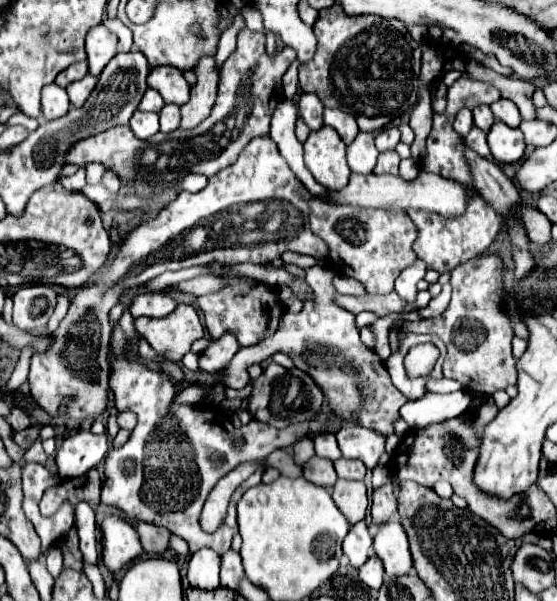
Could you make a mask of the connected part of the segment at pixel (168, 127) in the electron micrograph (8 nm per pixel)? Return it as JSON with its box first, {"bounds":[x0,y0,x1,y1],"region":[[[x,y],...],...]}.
{"bounds":[160,104,180,132],"region":[[[166,104],[160,110],[160,132],[172,132],[180,124],[180,108],[176,104]]]}

